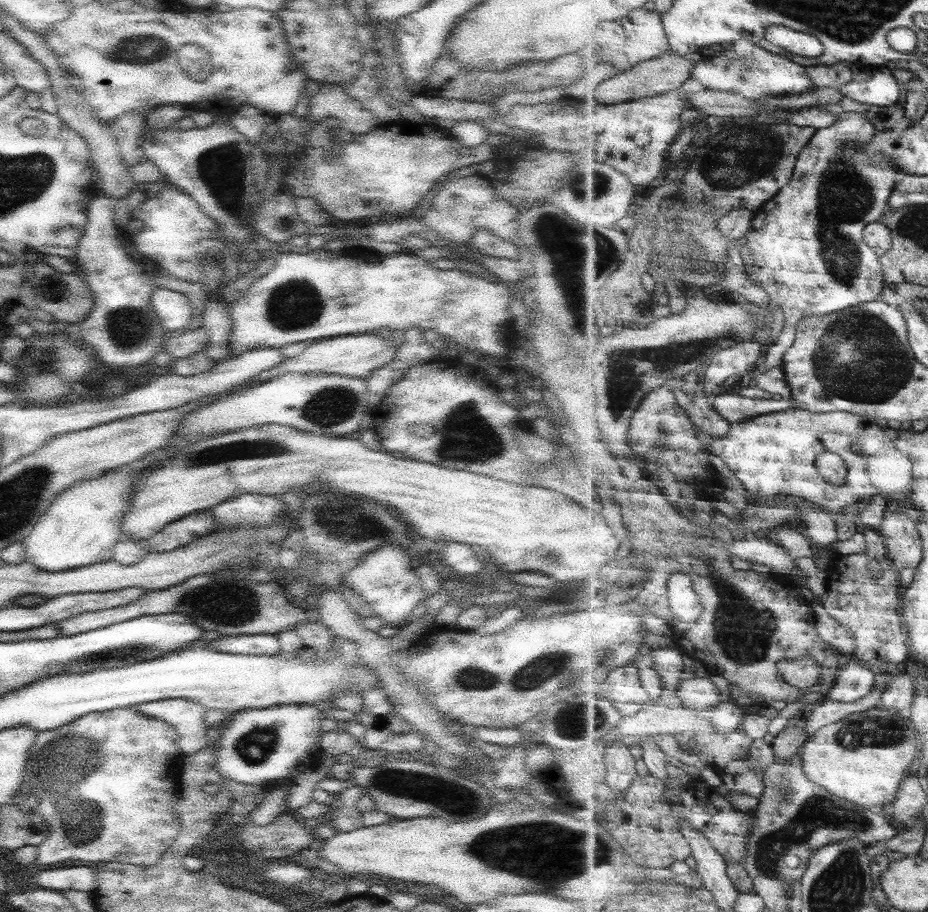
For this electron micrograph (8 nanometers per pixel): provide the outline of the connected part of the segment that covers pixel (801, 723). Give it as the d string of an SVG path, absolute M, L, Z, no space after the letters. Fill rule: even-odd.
M808 709L787 720L787 725L771 742L776 762L791 762L792 758L802 750L808 740L806 733Z

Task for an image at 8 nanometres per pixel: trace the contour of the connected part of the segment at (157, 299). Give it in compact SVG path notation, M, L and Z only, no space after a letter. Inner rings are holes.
M157 287L152 292L150 305L165 333L177 333L189 323L191 302L175 290Z

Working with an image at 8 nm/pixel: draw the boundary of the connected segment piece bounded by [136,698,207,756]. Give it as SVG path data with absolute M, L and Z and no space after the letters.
M170 698L136 704L143 714L164 720L176 730L183 756L196 753L207 744L203 705L196 700Z

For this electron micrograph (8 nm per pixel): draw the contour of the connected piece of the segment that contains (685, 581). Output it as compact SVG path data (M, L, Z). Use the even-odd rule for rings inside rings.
M675 573L668 580L670 609L679 621L695 622L702 617L702 600L688 574Z

